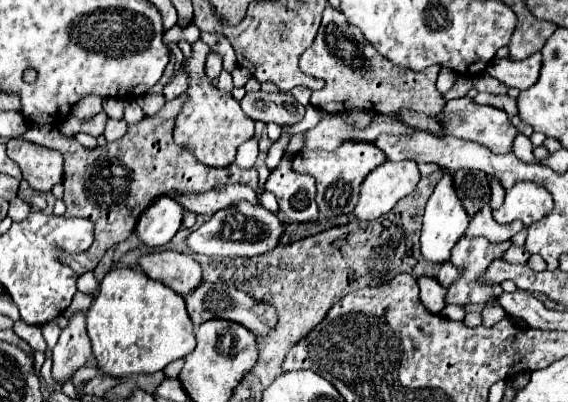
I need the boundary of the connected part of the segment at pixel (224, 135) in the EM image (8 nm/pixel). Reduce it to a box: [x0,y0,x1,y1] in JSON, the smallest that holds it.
[175,41,253,167]

